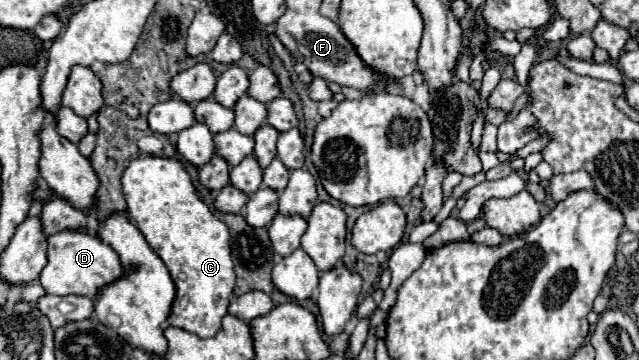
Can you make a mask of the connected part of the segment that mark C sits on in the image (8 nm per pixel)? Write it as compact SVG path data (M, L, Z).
M140 156L132 160L124 170L122 190L130 220L174 278L176 302L168 322L200 338L216 336L236 286L228 224L218 220L198 198L190 174L176 158Z

